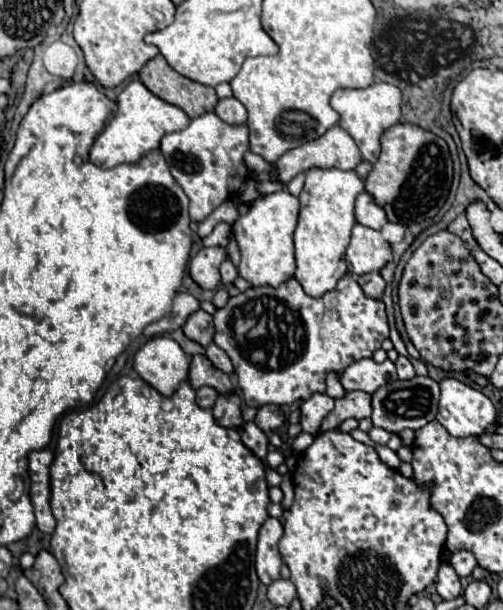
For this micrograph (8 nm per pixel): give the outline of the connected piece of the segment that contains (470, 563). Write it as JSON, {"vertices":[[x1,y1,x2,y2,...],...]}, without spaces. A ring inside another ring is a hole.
{"vertices":[[466,549,456,551,456,553,450,557,450,563,452,563,452,567,456,569,456,573,458,573,460,577,468,577,468,575,472,573,472,569,478,565,476,559,474,559,474,555,472,555,470,551,466,551]]}

